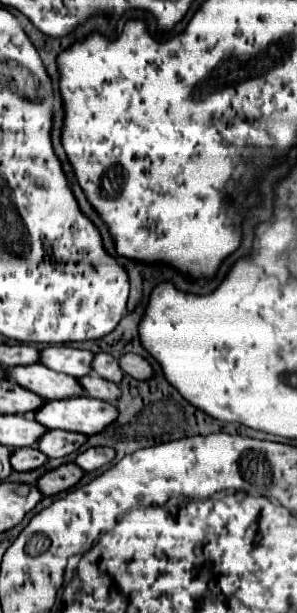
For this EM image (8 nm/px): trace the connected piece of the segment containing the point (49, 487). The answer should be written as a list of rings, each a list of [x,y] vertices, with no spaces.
[[[75,463],[61,465],[59,469],[49,471],[39,479],[39,489],[43,495],[57,495],[61,491],[75,487],[81,477],[83,477],[83,469],[77,467]]]

